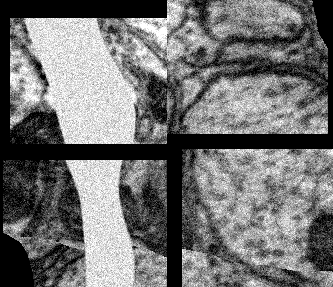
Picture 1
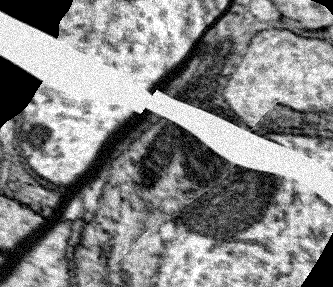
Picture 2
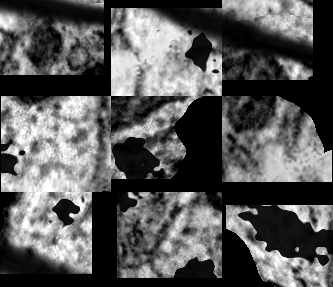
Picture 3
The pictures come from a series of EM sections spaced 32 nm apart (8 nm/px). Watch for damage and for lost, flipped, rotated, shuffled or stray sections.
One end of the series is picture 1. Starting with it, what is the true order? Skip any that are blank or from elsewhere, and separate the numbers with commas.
1, 3, 2

